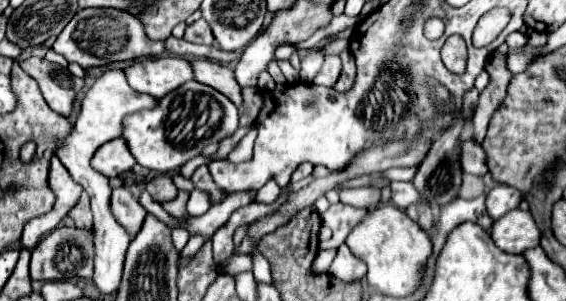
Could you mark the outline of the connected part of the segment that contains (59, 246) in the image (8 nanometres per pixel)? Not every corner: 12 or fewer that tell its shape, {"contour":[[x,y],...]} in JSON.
{"contour":[[59,225],[31,253],[31,279],[91,279],[93,235]]}

